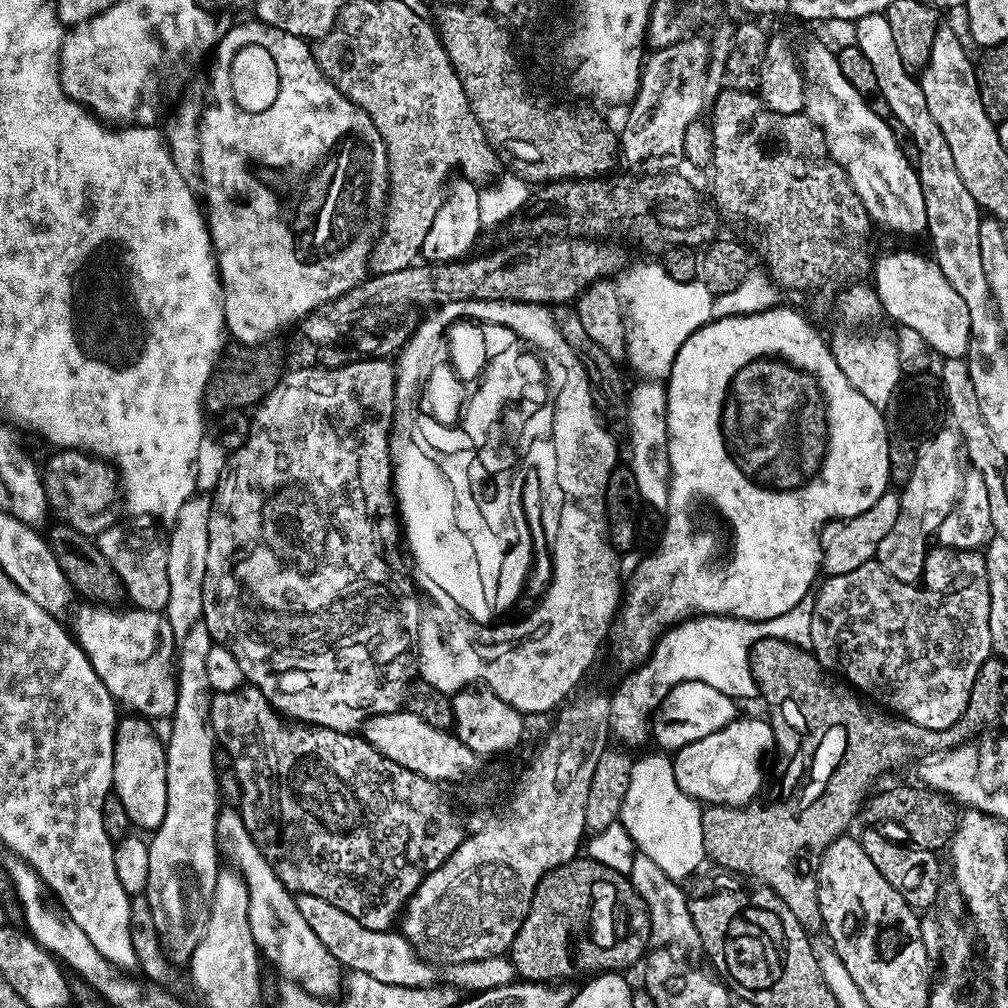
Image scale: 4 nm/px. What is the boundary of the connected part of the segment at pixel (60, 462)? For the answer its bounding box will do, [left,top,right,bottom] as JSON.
[42,448,122,538]

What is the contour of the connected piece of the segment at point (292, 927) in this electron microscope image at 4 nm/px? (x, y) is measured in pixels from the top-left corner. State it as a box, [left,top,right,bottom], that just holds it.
[216,808,344,999]

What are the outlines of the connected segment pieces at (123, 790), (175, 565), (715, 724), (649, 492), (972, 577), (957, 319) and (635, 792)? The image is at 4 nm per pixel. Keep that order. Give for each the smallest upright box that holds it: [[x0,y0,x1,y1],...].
[[114,714,166,830],[163,494,212,638],[650,682,737,750],[626,382,670,510],[810,546,993,732],[872,250,970,359],[619,755,706,882]]

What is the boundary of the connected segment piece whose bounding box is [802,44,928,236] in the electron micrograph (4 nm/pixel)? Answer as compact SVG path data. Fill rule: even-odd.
M812 44L805 50L804 56L802 52L802 69L807 87L806 114L814 121L822 131L824 131L824 141L828 147L828 154L833 160L838 162L838 166L842 166L842 170L848 176L848 181L854 186L854 190L858 194L858 198L862 198L862 206L866 206L868 211L868 219L873 225L881 224L888 232L897 232L900 236L916 236L925 231L928 227L928 219L926 218L926 202L922 198L922 186L920 185L919 171L914 167L913 161L907 160L902 154L902 150L898 146L896 136L892 133L892 124L884 121L870 105L867 104L865 93L854 90L854 86L850 86L850 82L846 82L846 74L842 74L840 69L840 61L835 51L831 52L824 44Z

